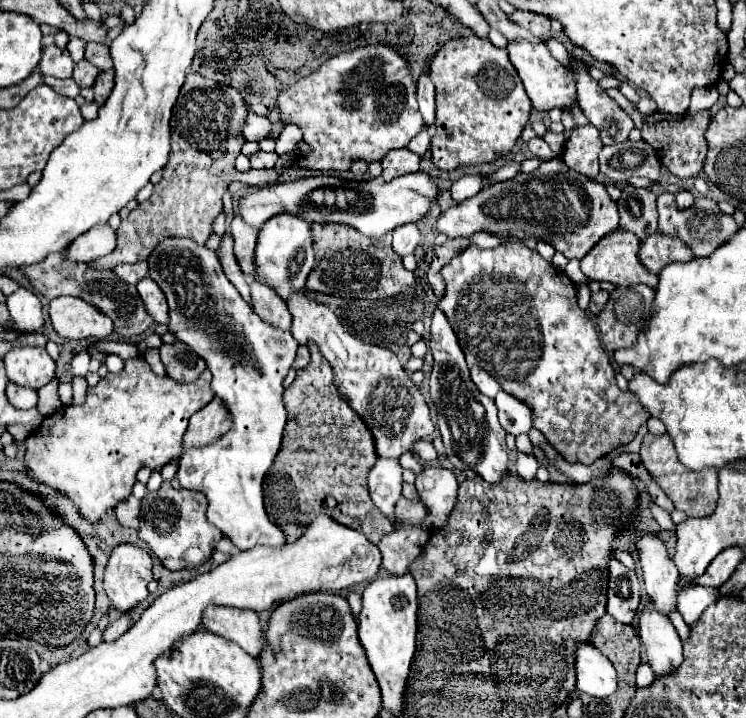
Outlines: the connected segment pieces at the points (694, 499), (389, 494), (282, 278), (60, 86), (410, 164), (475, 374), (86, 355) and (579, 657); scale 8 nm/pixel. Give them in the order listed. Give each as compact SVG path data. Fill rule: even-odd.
M646 434L642 440L642 448L640 448L640 458L642 464L646 466L646 470L650 472L650 476L656 480L656 484L666 492L666 496L674 502L676 510L686 512L690 518L706 518L708 514L712 514L712 510L716 508L718 502L718 476L716 476L716 468L708 468L708 470L688 470L676 456L676 448L674 442L668 434L662 436L654 436L654 434Z
M378 458L368 476L370 496L374 504L388 516L394 518L394 506L400 500L402 470L398 458Z
M276 214L270 218L258 236L256 244L256 280L272 286L282 300L290 296L294 290L302 290L306 278L314 266L314 250L312 250L312 228L310 222L300 218L298 214Z
M44 76L44 82L56 90L58 94L66 94L70 98L76 98L80 94L80 86L76 86L76 82L72 82L72 78L66 78L66 80L60 80L60 78L54 78L54 76Z
M408 148L404 150L390 150L382 158L382 178L384 180L394 180L404 174L412 174L420 170L420 156L410 152Z
M472 366L470 368L470 376L472 376L472 382L478 386L478 390L482 394L494 398L500 392L500 384L486 370L480 370L478 366Z
M82 350L74 356L72 360L72 374L74 376L86 376L88 372L88 362L90 362L90 352L88 350Z
M578 644L576 650L576 688L592 698L606 698L610 694L616 692L618 686L618 676L616 676L616 668L612 666L612 662L600 654L600 650L596 650L590 644Z

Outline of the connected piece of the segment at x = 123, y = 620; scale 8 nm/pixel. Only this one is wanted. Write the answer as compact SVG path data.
M122 614L116 622L112 622L106 630L104 630L104 642L112 642L116 638L120 638L128 628L130 628L130 614Z

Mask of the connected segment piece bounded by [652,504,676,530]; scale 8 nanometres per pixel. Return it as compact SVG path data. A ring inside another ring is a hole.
M652 504L652 516L656 518L656 522L662 526L662 530L676 530L676 524L672 522L670 514L662 508L658 508L656 504Z

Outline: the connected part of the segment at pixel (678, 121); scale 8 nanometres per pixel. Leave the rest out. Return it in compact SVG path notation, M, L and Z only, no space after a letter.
M614 88L614 90L608 90L608 94L626 110L626 114L632 118L634 126L642 132L642 138L658 150L658 154L662 158L662 166L666 166L674 176L684 178L684 170L702 170L704 158L708 152L708 142L704 138L704 132L708 130L710 110L700 110L694 116L690 116L690 114L672 116L672 114L664 114L664 112L642 114L636 110L636 106L620 90Z

